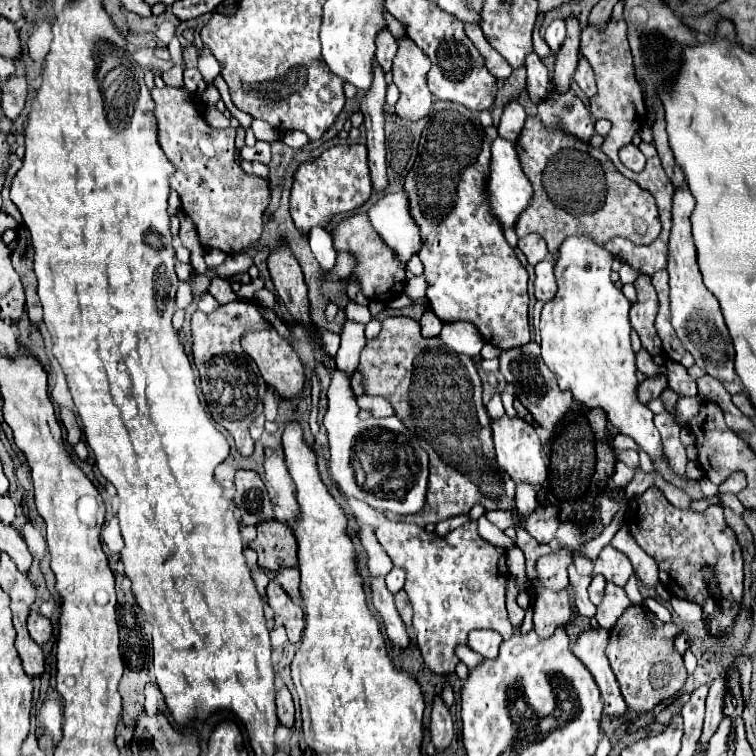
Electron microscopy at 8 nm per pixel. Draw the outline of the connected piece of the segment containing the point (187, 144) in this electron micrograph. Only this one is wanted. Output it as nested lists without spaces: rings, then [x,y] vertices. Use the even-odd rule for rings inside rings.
[[[153,87],[151,97],[159,123],[159,143],[177,167],[177,173],[171,177],[171,189],[179,193],[183,211],[195,223],[201,245],[221,249],[223,253],[239,253],[261,237],[263,211],[271,197],[269,181],[247,175],[237,167],[233,159],[233,127],[215,129],[207,125],[201,101],[187,87]]]

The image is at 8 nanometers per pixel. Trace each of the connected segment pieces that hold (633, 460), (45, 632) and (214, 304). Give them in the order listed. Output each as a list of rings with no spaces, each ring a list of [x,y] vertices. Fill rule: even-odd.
[[[619,451],[617,453],[617,457],[619,457],[619,461],[623,461],[629,469],[639,469],[639,455],[637,455],[637,451]]]
[[[31,611],[29,617],[27,617],[27,629],[29,629],[29,635],[33,637],[33,641],[37,645],[43,645],[53,633],[51,621],[47,617],[43,617],[41,613],[35,613],[35,611]]]
[[[207,291],[207,293],[203,293],[203,295],[201,295],[201,299],[199,299],[197,307],[199,307],[203,313],[213,313],[215,309],[219,309],[219,301],[217,301],[217,299]]]

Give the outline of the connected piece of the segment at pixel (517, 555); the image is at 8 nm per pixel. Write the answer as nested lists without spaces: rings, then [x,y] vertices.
[[[513,547],[509,553],[507,553],[507,567],[509,571],[515,575],[518,586],[524,586],[526,582],[526,565],[525,557],[523,557],[523,551],[519,547]]]

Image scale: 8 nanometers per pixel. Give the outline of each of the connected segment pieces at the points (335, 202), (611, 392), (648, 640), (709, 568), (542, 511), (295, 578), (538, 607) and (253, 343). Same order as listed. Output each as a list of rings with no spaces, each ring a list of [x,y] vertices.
[[[337,145],[315,161],[303,163],[293,179],[291,189],[291,217],[295,225],[307,233],[311,227],[327,227],[329,219],[337,213],[351,211],[363,205],[371,195],[371,179],[367,167],[367,147],[365,145]]]
[[[573,235],[559,245],[555,259],[555,279],[557,295],[545,303],[541,311],[541,355],[545,365],[555,373],[561,389],[571,389],[573,399],[587,409],[601,407],[607,413],[607,419],[619,433],[625,433],[637,441],[637,445],[647,451],[651,457],[661,457],[661,439],[659,431],[653,425],[653,413],[649,407],[637,401],[635,387],[635,353],[631,349],[631,325],[629,325],[629,301],[611,281],[611,261],[613,255],[599,245],[591,235]]]
[[[631,605],[611,629],[611,639],[607,645],[607,657],[611,669],[621,685],[621,695],[627,707],[635,713],[651,711],[661,701],[679,693],[685,685],[687,671],[683,657],[673,647],[673,637],[683,631],[681,625],[661,623],[647,607]]]
[[[657,487],[631,499],[625,511],[625,525],[637,545],[659,565],[661,583],[681,599],[691,599],[703,607],[703,619],[711,635],[733,627],[743,595],[743,557],[735,533],[723,519],[723,507],[711,505],[697,513],[675,509]]]
[[[537,507],[527,519],[525,529],[539,541],[539,543],[551,543],[555,539],[555,531],[559,527],[559,509],[557,507]]]
[[[285,567],[285,569],[279,569],[275,573],[279,585],[285,589],[285,593],[293,599],[293,603],[301,605],[301,599],[299,599],[299,569],[297,567]]]
[[[537,591],[533,603],[533,625],[539,639],[551,637],[555,629],[569,623],[569,617],[571,617],[569,591],[561,591],[559,595],[555,595],[553,591]]]
[[[273,327],[245,333],[243,339],[241,339],[241,347],[257,363],[259,373],[263,375],[265,383],[271,385],[281,397],[287,397],[289,399],[289,397],[295,397],[297,393],[301,393],[301,389],[305,387],[305,371],[303,371],[303,365],[299,361],[297,353],[293,351],[293,347],[287,343],[287,339],[283,339]]]

